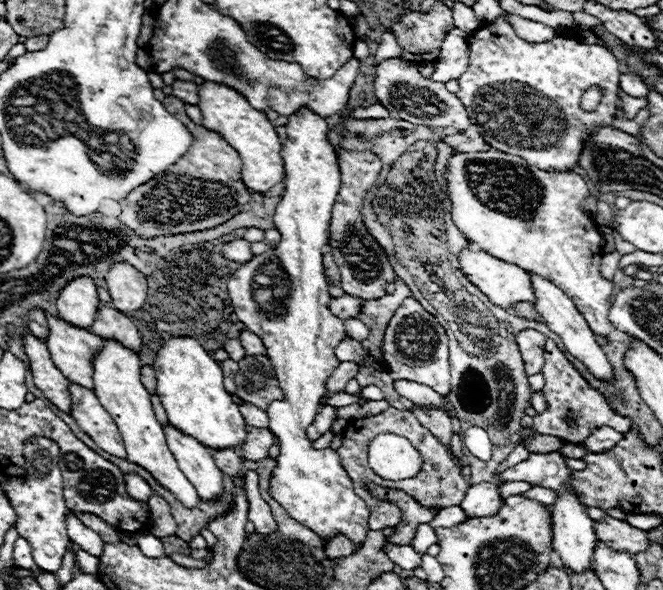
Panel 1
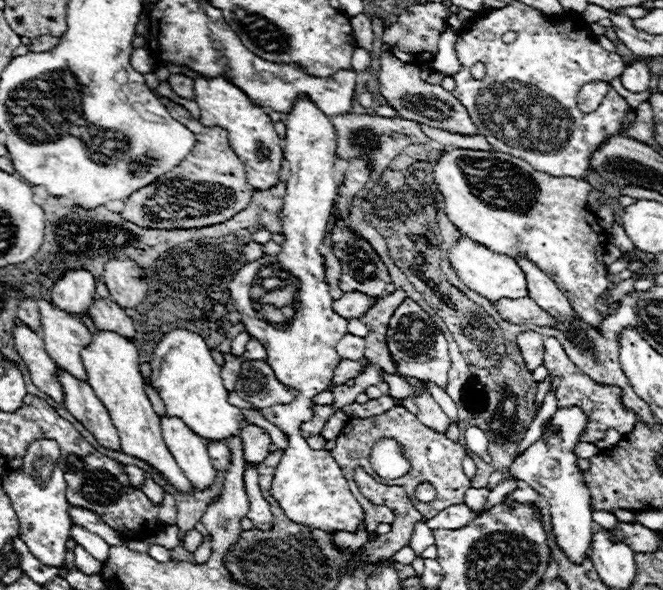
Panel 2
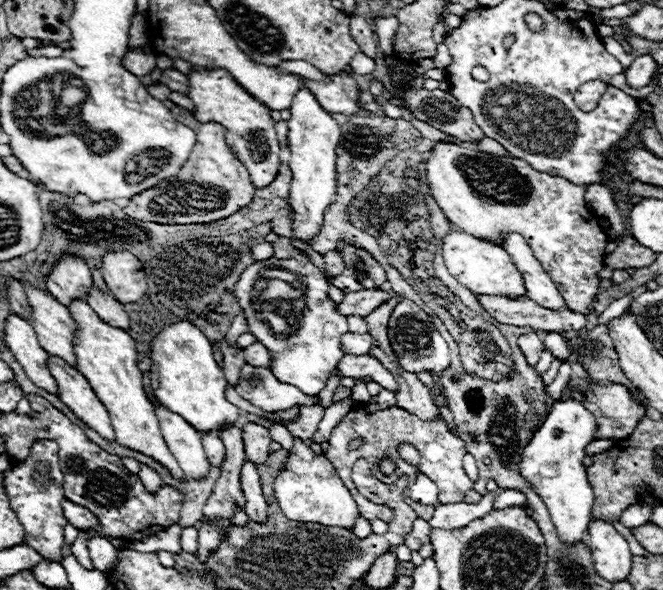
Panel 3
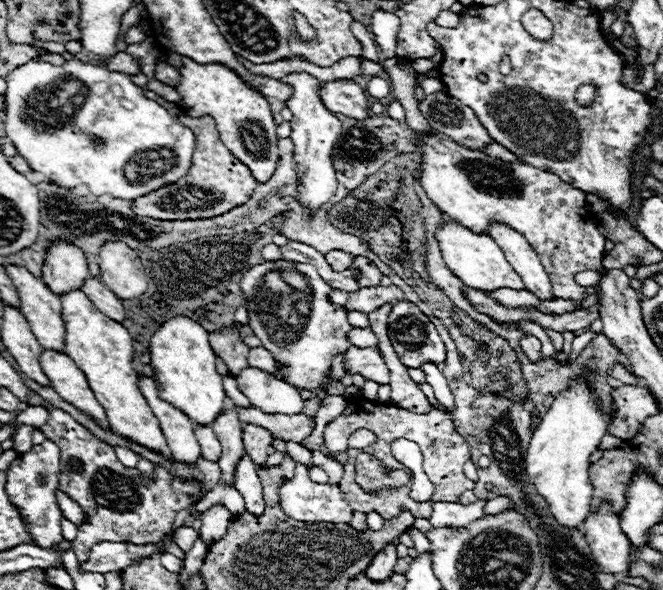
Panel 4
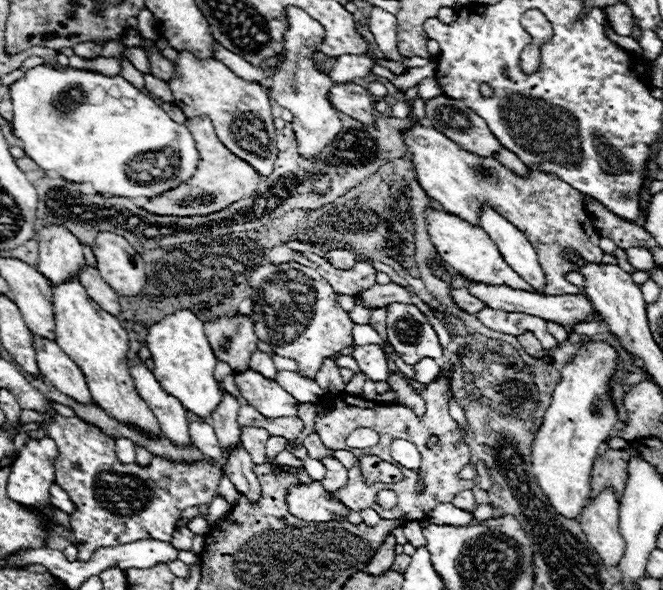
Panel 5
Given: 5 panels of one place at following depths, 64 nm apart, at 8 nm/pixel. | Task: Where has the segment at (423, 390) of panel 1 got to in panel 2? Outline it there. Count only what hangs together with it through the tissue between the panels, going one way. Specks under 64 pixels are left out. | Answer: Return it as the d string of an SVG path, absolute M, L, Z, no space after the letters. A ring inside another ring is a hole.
M386 374L386 382L388 382L394 398L408 398L408 396L416 394L416 388L412 384L408 384L404 378L396 378L392 374Z

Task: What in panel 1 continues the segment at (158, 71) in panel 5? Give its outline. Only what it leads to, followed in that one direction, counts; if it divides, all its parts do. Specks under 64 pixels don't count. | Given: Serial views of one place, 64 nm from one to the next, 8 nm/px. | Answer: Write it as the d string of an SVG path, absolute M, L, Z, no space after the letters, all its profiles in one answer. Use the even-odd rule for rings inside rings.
M176 80L176 82L172 84L172 96L180 98L184 104L198 106L198 86L196 86L194 82Z

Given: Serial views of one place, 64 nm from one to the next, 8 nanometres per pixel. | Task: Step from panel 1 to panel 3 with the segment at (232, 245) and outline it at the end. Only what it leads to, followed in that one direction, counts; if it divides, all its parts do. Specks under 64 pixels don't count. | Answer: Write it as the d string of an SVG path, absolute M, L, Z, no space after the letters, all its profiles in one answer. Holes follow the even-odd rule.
M260 242L256 246L252 246L252 254L256 260L266 260L266 258L272 258L272 244L270 242Z

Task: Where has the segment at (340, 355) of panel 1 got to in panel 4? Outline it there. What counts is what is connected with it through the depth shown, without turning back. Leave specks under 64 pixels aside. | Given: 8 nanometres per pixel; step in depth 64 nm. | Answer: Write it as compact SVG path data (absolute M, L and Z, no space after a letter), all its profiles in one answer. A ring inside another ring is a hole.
M366 328L366 330L352 330L352 332L348 334L348 340L350 340L350 344L356 346L356 348L370 348L370 346L376 346L376 344L378 344L370 328Z

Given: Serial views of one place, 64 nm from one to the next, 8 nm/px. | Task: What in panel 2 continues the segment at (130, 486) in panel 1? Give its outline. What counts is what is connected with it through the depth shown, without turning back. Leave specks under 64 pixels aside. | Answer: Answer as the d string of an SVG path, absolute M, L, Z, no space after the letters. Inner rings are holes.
M126 466L126 474L128 474L128 480L130 480L130 484L132 484L134 488L138 488L138 490L144 488L144 472L142 472L140 468L136 468L136 466Z

